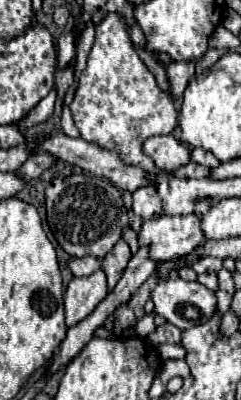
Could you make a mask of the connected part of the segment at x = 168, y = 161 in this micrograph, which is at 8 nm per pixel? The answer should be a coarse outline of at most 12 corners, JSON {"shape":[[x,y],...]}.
{"shape":[[174,135],[144,141],[144,153],[164,171],[190,161]]}

